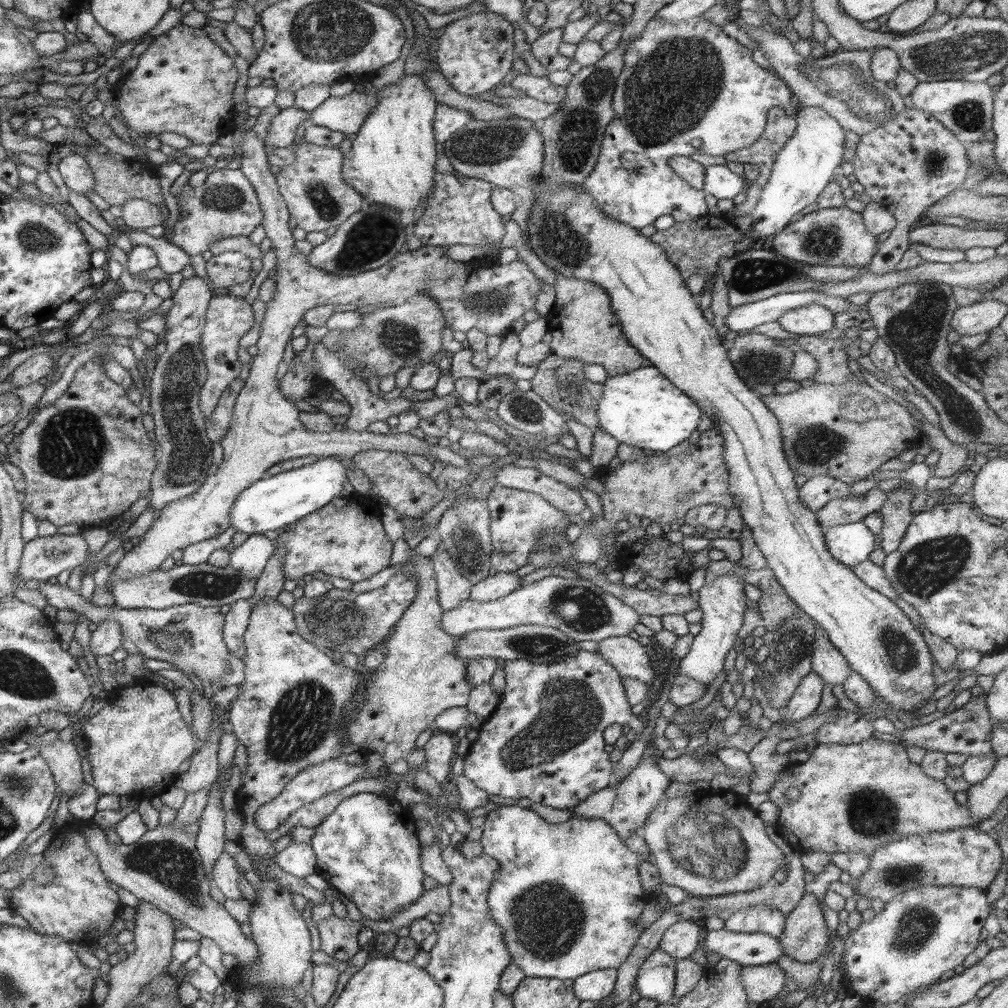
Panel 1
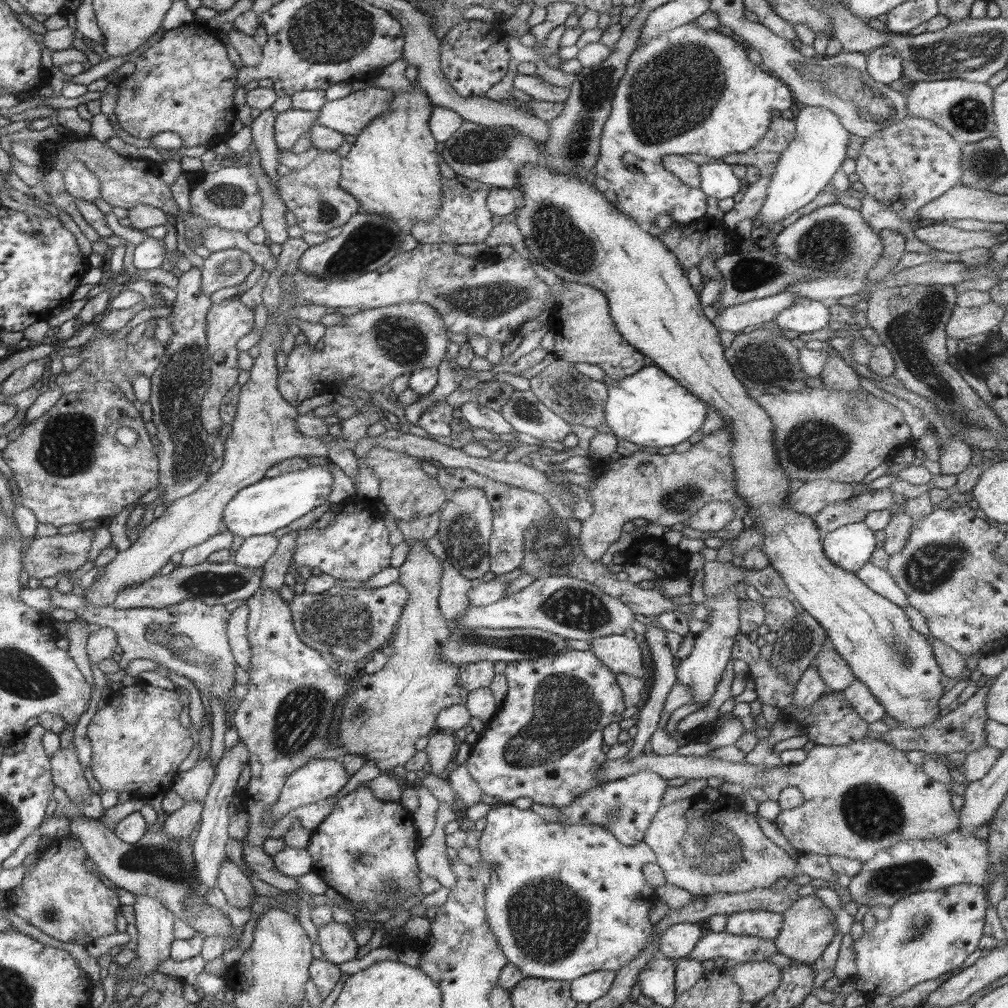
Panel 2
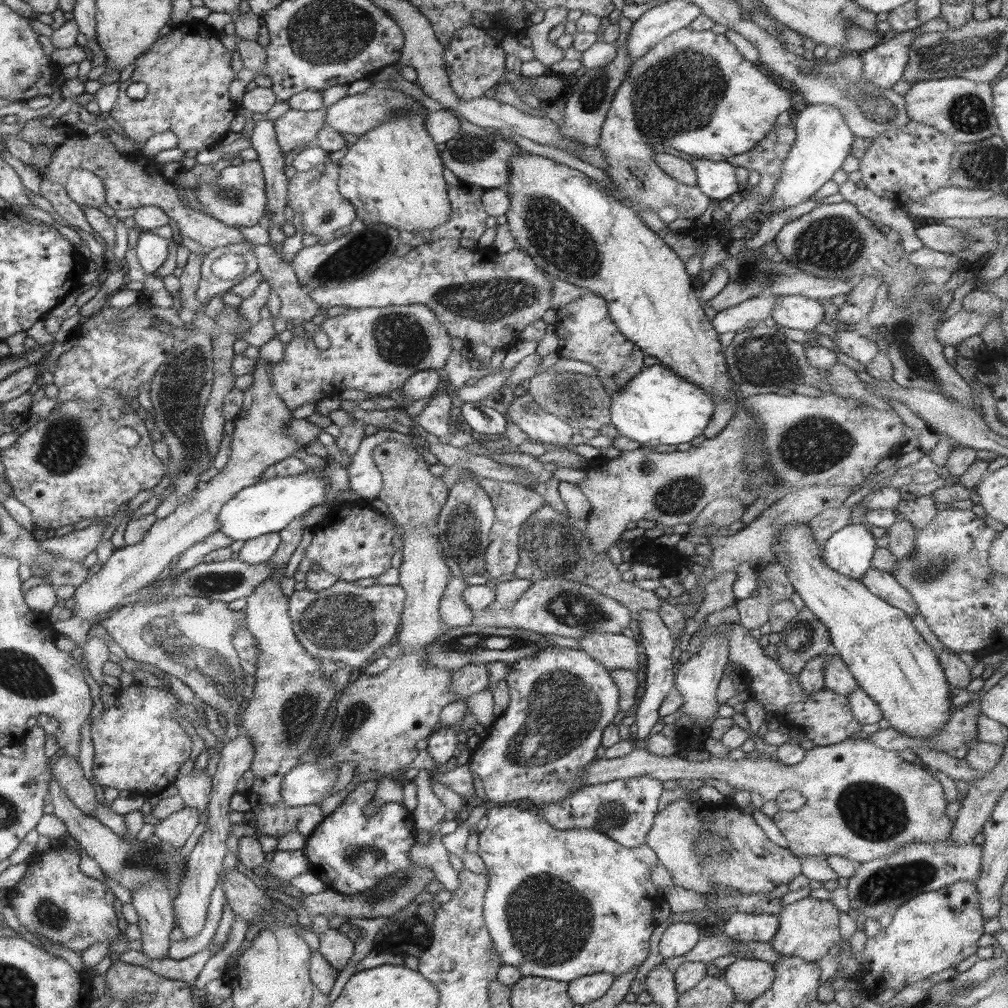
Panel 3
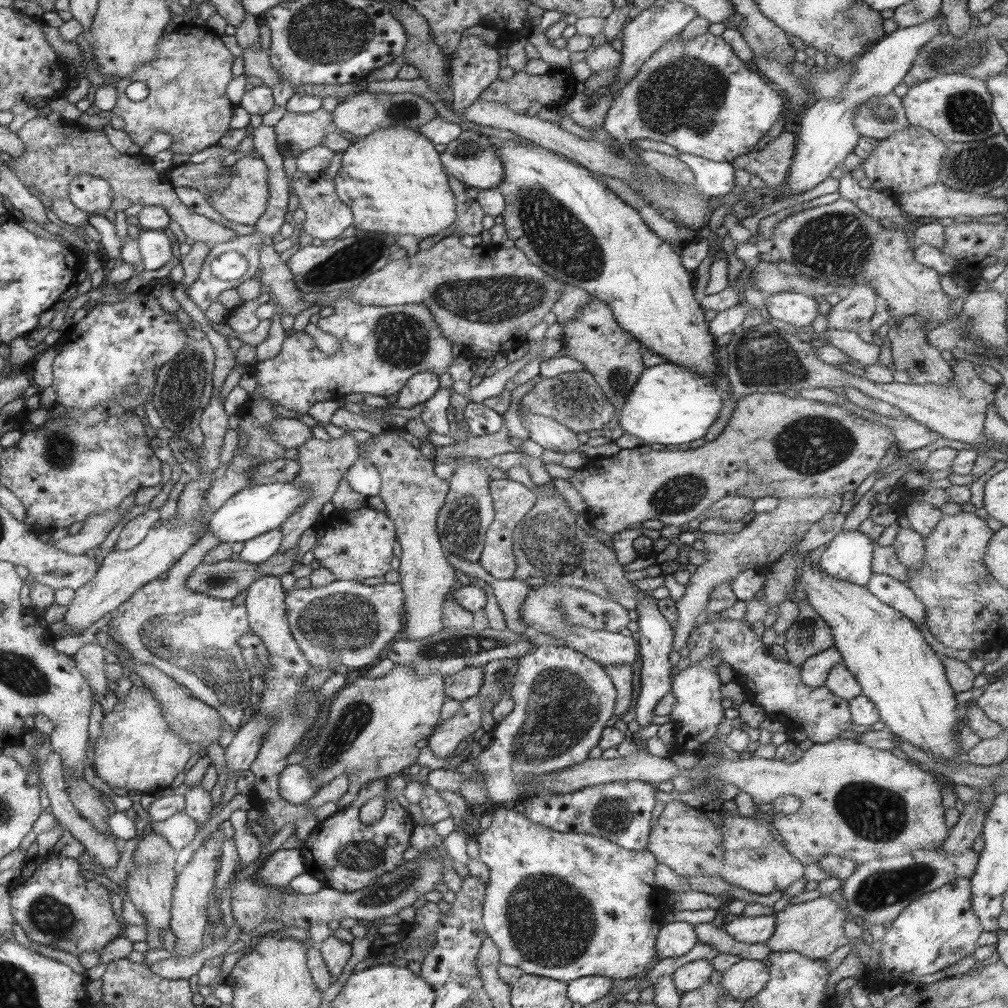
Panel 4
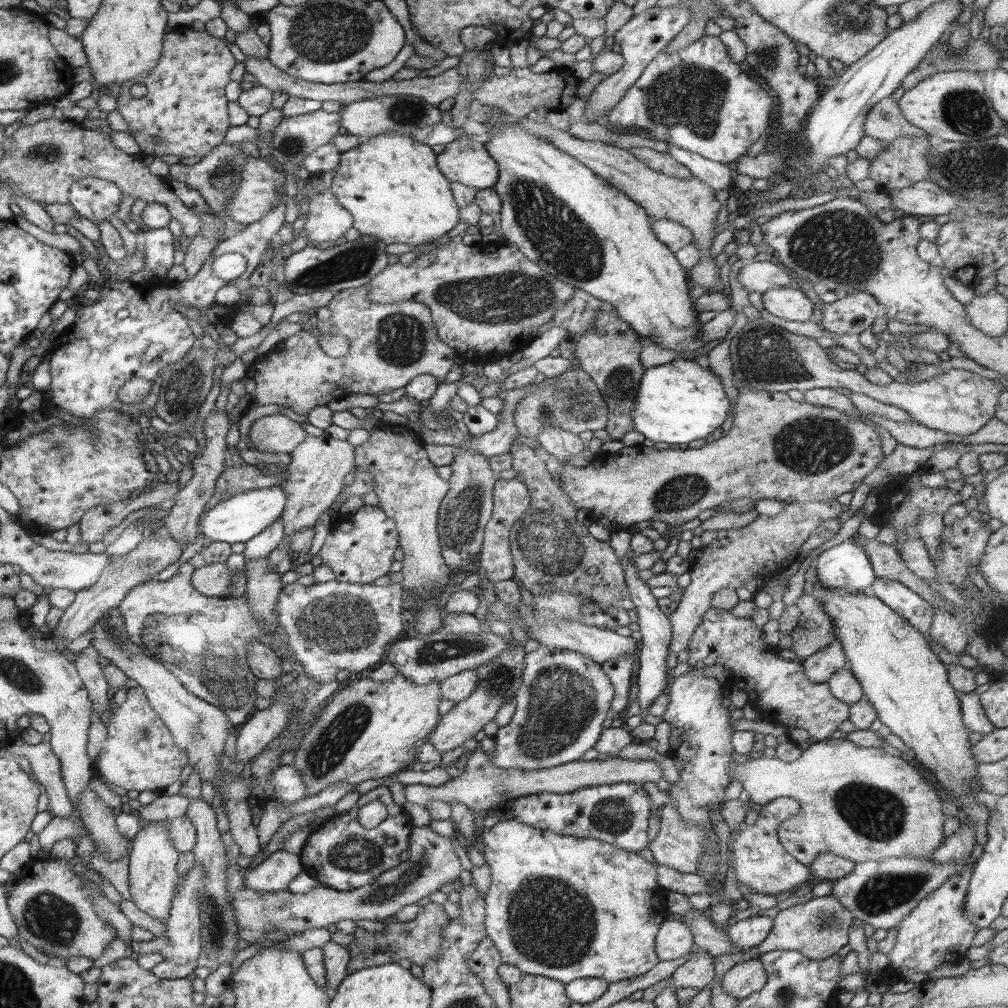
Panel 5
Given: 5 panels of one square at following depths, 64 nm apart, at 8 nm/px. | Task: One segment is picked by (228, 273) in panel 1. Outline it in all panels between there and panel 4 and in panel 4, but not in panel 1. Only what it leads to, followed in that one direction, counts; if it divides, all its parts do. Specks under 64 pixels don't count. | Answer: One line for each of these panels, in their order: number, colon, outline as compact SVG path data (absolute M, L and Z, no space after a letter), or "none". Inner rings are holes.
2: M221 250L205 258L201 268L201 288L211 296L211 292L219 288L231 288L237 284L243 284L245 278L255 268L255 262L251 256L243 250ZM225 262L237 262L235 272L219 272L219 266Z
3: M243 244L225 246L225 248L215 248L215 250L211 250L207 256L203 256L203 262L201 262L201 280L199 280L199 288L197 288L197 298L199 298L203 304L207 304L215 294L233 288L235 284L239 284L241 280L245 280L247 276L251 276L257 268L259 268L259 264L257 264L255 254L253 254L247 246L243 246ZM223 254L239 254L239 256L243 258L243 262L245 262L245 270L243 270L235 280L221 280L221 278L213 276L213 272L211 272L213 260L221 258Z
4: M237 236L235 240L231 242L225 242L225 244L217 244L215 248L209 250L207 258L203 260L203 266L201 266L201 274L199 278L195 280L195 284L191 284L187 296L205 312L205 308L217 300L217 296L223 292L223 290L229 290L229 288L237 288L239 284L243 284L245 280L253 278L257 272L259 272L259 250L263 248L259 236ZM223 252L237 252L241 254L243 258L247 258L247 272L239 278L239 280L233 280L233 282L223 282L223 280L217 280L211 272L209 272L209 264L211 260L215 260L217 256L221 256Z

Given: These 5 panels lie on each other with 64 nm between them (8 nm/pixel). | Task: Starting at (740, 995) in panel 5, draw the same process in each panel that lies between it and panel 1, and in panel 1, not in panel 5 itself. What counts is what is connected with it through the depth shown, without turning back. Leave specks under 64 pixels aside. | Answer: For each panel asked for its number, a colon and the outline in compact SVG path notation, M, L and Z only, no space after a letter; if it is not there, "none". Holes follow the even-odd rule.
1: M777 962L765 966L745 966L739 974L739 982L743 984L747 1002L755 1002L761 1006L777 998L777 994L783 990L785 980L787 974L777 966Z
2: M771 962L733 964L731 980L741 990L743 1004L757 1004L779 988L781 970Z
3: M735 960L723 970L727 986L735 994L735 1002L751 1004L761 998L775 980L775 968L763 960Z
4: M739 960L725 972L721 972L721 988L735 1002L747 1002L759 994L769 982L769 970L765 962L757 960Z

